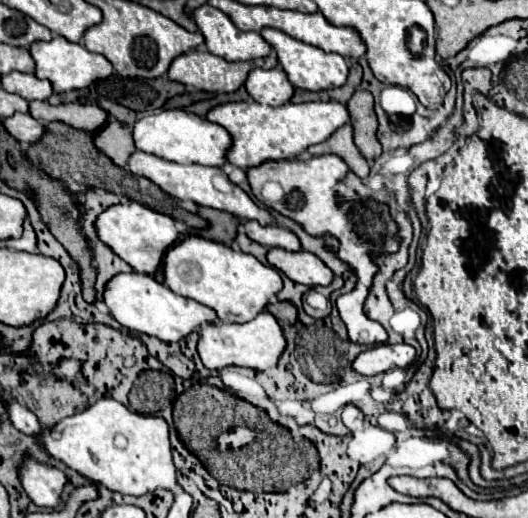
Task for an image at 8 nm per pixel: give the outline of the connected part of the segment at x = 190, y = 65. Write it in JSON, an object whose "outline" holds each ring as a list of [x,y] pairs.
{"outline":[[[195,48],[191,52],[185,52],[181,56],[177,56],[169,70],[167,70],[167,78],[181,82],[185,86],[193,86],[197,90],[205,90],[205,92],[235,92],[237,88],[243,86],[247,74],[253,68],[275,68],[277,66],[277,56],[271,52],[267,58],[259,58],[253,62],[227,62],[219,56],[213,56],[211,52],[203,50],[203,48]]]}

